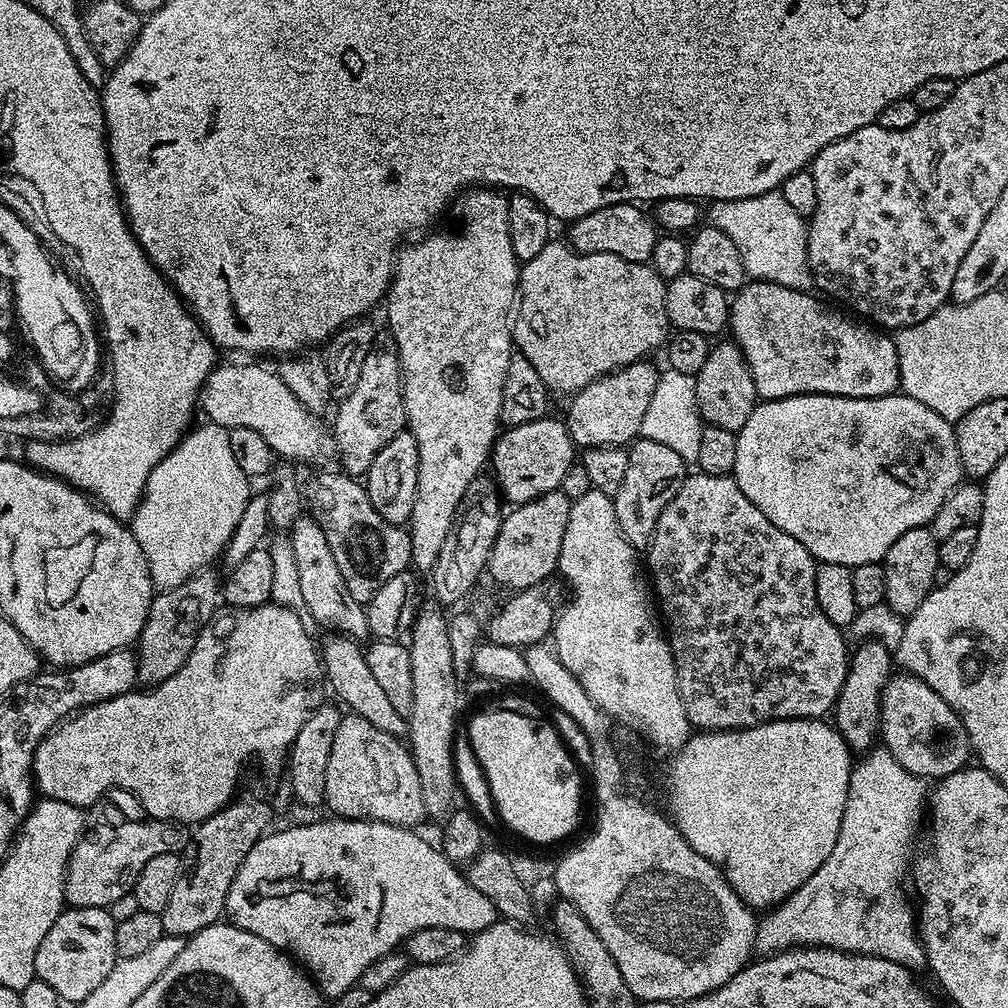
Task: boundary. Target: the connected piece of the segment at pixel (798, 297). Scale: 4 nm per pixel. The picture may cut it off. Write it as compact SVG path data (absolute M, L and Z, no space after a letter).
M752 280L745 283L739 292L735 293L734 299L730 304L730 336L736 345L742 350L742 354L746 358L746 362L750 366L750 372L754 378L756 386L756 395L761 401L765 400L781 400L787 396L805 396L806 394L822 394L823 396L853 396L854 398L870 398L871 396L890 396L900 388L900 371L898 370L898 350L896 349L896 341L891 335L880 334L884 336L876 336L877 329L875 327L867 328L864 324L855 324L851 320L851 315L843 316L839 312L839 307L833 306L831 303L823 304L813 293L808 290L799 288L787 288L786 286L778 286L774 282L766 282L765 280Z

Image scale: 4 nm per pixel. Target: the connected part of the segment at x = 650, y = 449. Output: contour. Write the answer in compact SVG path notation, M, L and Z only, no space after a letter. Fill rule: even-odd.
M640 438L628 448L626 478L623 480L622 486L618 486L614 497L614 514L618 514L618 526L622 530L626 542L633 544L637 550L647 549L656 533L658 518L662 518L662 510L666 510L666 506L670 506L670 498L674 498L674 494L678 494L678 490L682 490L682 482L689 474L690 468L685 460L678 458L675 450L669 450L658 442Z

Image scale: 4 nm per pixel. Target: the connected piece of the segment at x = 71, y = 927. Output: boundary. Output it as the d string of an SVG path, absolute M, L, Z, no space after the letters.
M73 908L61 911L60 917L46 930L46 938L38 946L35 979L46 982L46 986L54 989L61 1001L79 1006L114 970L117 962L114 946L114 930L116 921L107 908Z

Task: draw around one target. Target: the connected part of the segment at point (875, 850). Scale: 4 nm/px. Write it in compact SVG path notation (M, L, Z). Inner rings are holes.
M883 746L873 747L855 761L838 842L834 842L830 858L797 892L759 917L755 951L761 957L793 946L819 946L877 956L910 970L925 967L918 920L904 897L904 880L906 884L914 860L912 847L920 823L926 820L930 788L924 784Z

